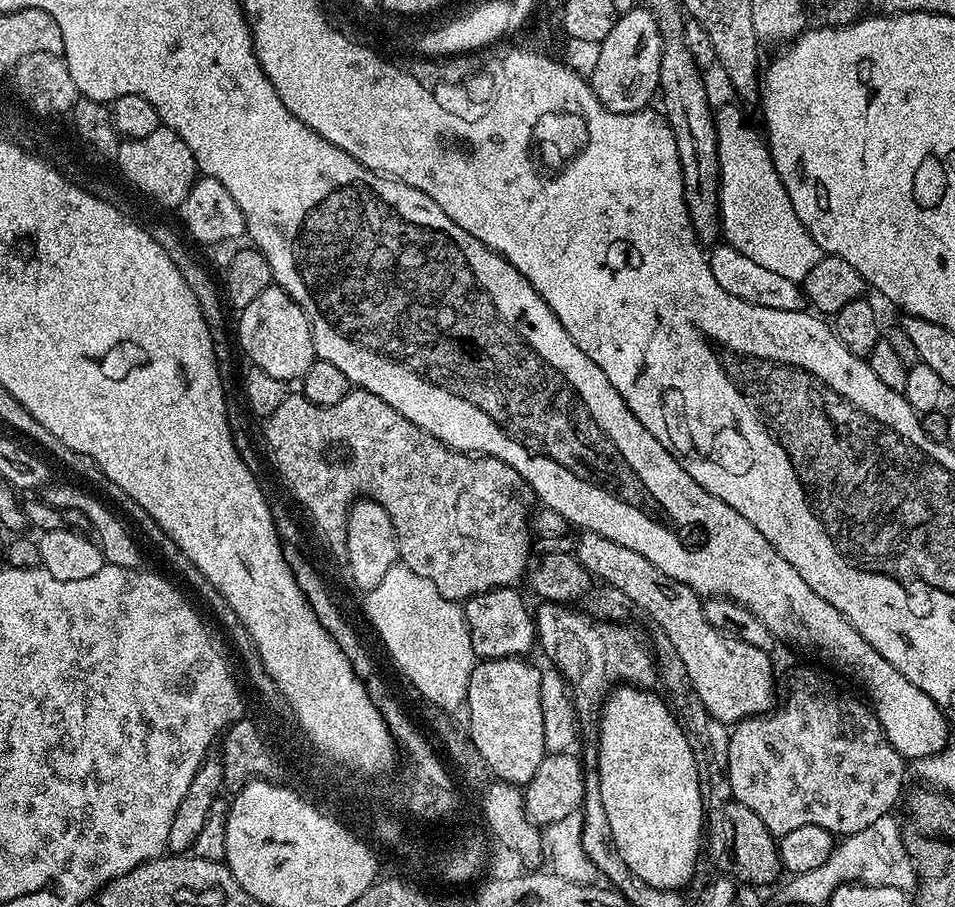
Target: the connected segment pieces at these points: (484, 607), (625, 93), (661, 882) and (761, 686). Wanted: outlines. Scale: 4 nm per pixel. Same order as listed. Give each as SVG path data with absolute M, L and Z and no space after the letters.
M515 587L491 588L463 601L464 617L470 630L470 642L480 660L501 660L507 656L521 658L537 643L536 622L528 604L516 593Z
M643 6L632 8L628 12L621 12L614 22L614 30L606 34L598 50L598 66L594 66L590 83L598 102L611 112L643 112L649 107L652 95L657 95L660 87L660 63L664 53L664 39L660 37L660 27L656 17Z
M617 687L605 699L604 707L600 709L600 746L598 748L598 774L602 782L602 803L606 805L606 818L610 821L612 841L618 854L622 854L622 862L626 862L626 866L630 866L630 870L634 870L634 874L638 874L638 878L642 878L642 882L650 882L650 886L659 888L683 889L694 873L698 871L698 861L702 856L702 837L706 832L706 820L704 824L706 809L700 793L702 769L696 753L690 750L690 742L682 730L680 721L676 718L675 711L669 707L663 695L655 696L654 693L643 692L640 688L619 688Z
M581 531L576 540L574 555L576 561L584 567L597 581L613 584L630 602L634 602L641 613L645 612L657 625L659 631L670 638L674 650L678 650L678 658L682 658L682 666L686 666L688 681L698 694L702 706L708 711L709 717L727 726L735 726L749 716L761 715L773 707L776 696L776 680L772 677L772 656L758 650L758 646L750 646L750 642L742 642L738 634L731 636L731 631L715 628L704 613L704 600L700 593L690 586L662 574L654 562L642 558L635 550L629 550L618 542L610 542L610 538L602 538L602 534Z

